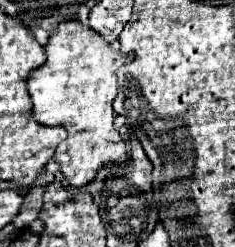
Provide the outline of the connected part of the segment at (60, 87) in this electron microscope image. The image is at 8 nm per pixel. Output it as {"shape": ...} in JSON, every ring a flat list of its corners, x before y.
{"shape":[[79,20,61,22,51,36,47,62,33,70,27,88,33,100,33,116,43,126,63,126,67,140,53,154,69,186,81,188,93,182,103,166,123,164,127,160,125,142,113,126,113,100,117,98,117,70,127,62,119,50,113,50,95,30,89,30]]}

